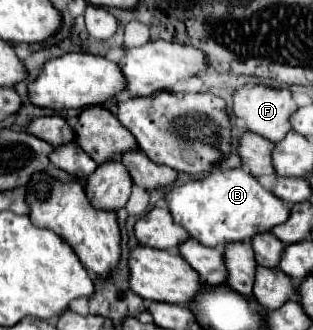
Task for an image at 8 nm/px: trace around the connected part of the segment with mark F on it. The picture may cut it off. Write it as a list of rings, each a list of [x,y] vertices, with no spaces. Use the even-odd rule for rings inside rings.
[[[253,84],[253,86],[241,86],[235,90],[233,94],[233,106],[231,112],[245,120],[245,128],[249,132],[255,132],[271,142],[279,142],[283,140],[283,136],[291,130],[289,126],[289,116],[293,114],[293,110],[297,110],[297,104],[291,98],[289,90],[281,90],[281,88],[269,88],[263,84]]]

